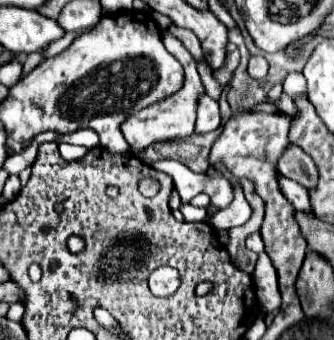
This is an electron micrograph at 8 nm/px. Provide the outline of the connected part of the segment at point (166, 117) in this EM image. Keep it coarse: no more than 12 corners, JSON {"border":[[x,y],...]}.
{"border":[[170,33],[164,47],[186,71],[172,97],[126,119],[132,153],[194,133],[206,89],[194,57]]}

